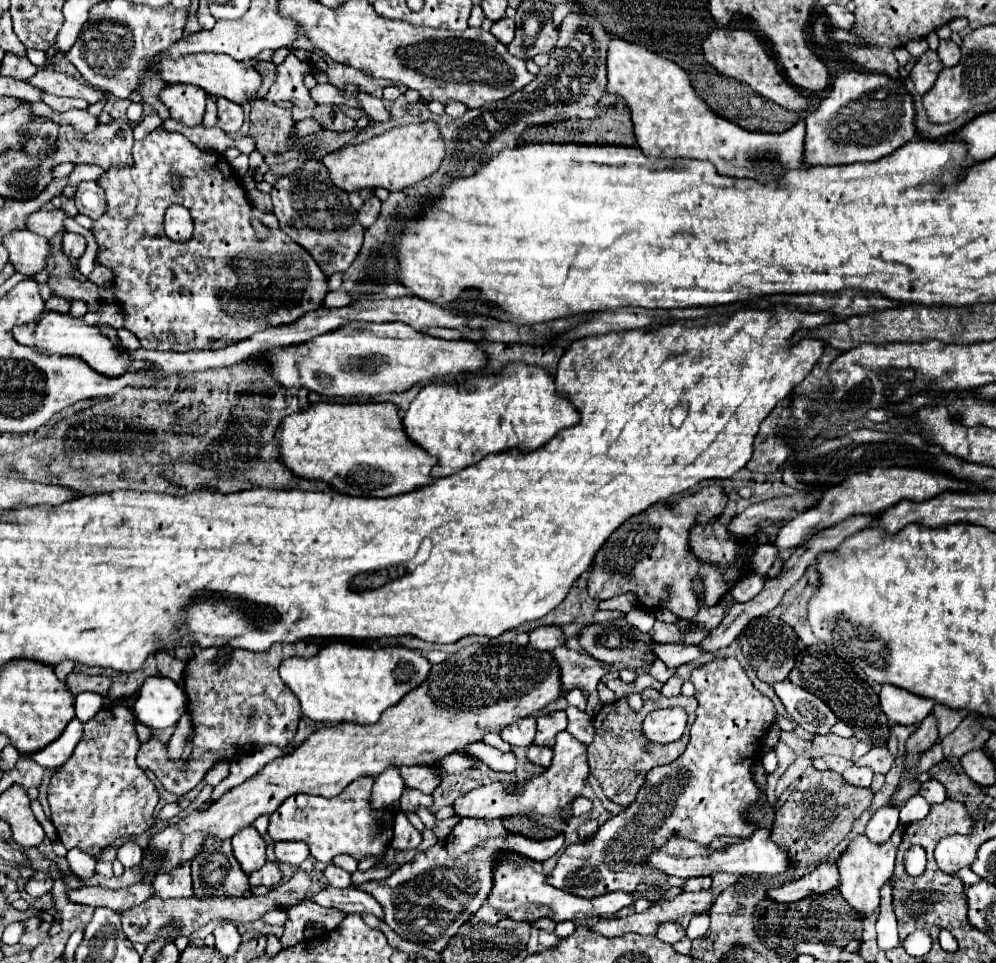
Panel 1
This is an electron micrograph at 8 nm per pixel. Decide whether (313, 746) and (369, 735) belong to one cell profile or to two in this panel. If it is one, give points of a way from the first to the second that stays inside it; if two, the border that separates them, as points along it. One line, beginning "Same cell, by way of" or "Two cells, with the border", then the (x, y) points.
Same cell, by way of (343, 753)

